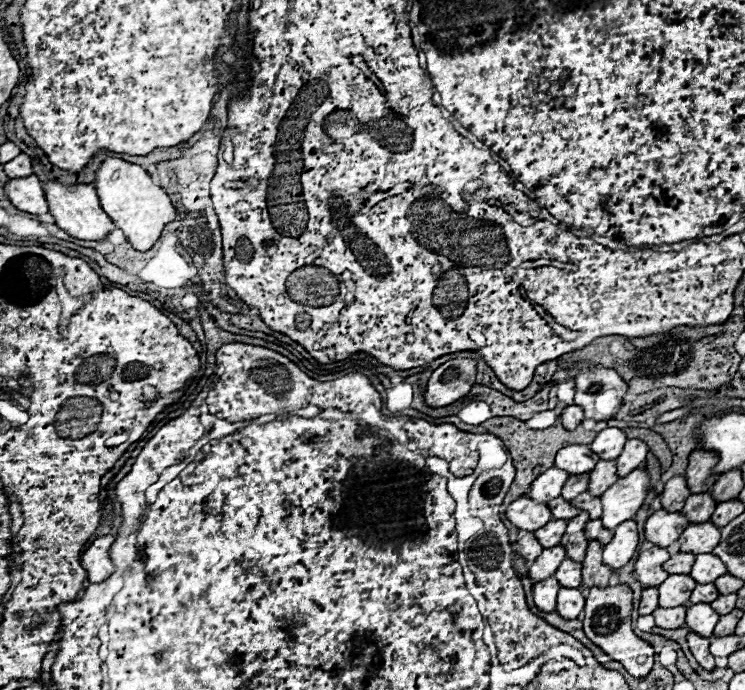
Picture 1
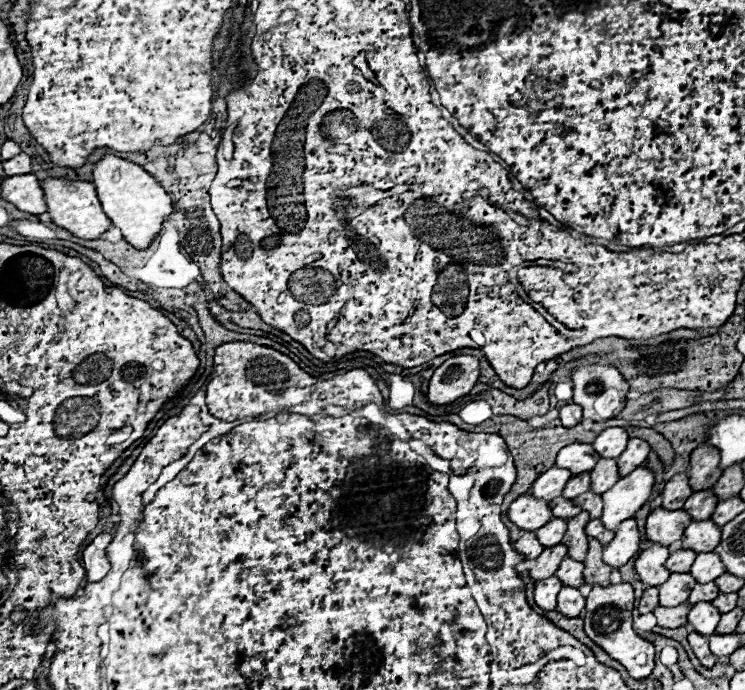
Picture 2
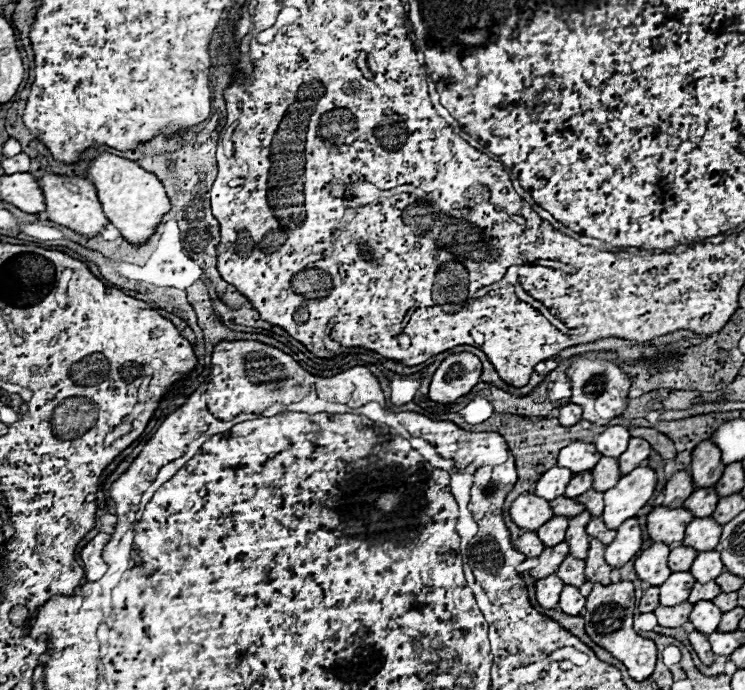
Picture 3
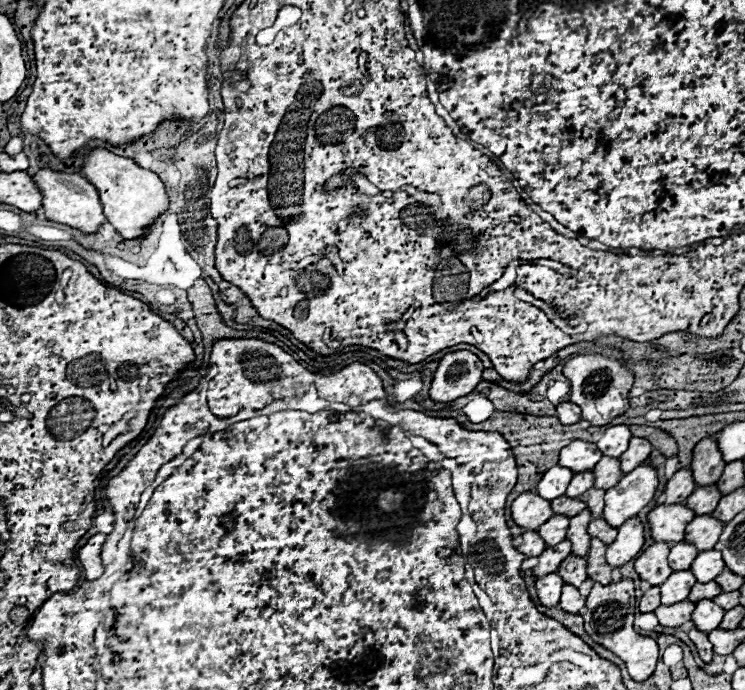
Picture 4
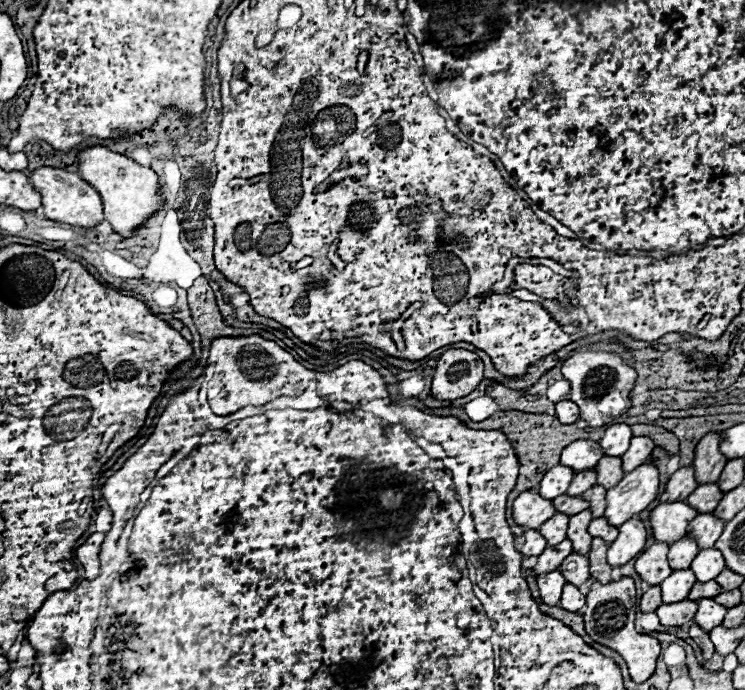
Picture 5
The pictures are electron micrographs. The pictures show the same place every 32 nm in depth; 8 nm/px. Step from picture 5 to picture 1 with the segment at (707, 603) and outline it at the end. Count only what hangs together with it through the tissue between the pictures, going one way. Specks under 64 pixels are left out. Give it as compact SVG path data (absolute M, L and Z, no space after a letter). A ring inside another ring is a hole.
M700 602L700 604L692 604L688 608L688 612L686 612L686 626L692 632L708 638L708 636L712 636L712 630L714 630L718 618L720 618L720 614L716 614L716 610L712 610L710 604L702 604Z

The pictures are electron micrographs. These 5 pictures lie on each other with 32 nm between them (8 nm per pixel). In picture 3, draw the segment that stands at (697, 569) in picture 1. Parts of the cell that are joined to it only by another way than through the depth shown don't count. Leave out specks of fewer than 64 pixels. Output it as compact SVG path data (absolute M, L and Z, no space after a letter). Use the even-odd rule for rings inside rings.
M714 550L712 552L698 552L698 556L696 556L690 572L694 574L694 578L700 584L716 580L724 572L724 564L720 560L720 554L716 554Z

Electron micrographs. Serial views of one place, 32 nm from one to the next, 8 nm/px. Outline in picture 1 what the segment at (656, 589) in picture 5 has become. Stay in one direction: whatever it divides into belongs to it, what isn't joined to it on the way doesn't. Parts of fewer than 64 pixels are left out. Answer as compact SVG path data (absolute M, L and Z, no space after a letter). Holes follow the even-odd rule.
M646 588L642 592L638 612L640 612L640 616L644 616L644 614L652 614L652 610L656 610L656 608L658 608L658 588Z

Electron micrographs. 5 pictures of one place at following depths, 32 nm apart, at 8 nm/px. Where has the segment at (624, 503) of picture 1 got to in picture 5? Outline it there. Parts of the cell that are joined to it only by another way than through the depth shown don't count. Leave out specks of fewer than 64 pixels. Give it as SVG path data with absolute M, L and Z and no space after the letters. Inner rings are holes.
M652 464L638 466L608 490L608 508L604 516L612 526L622 526L628 518L640 514L658 496L658 486L658 468Z

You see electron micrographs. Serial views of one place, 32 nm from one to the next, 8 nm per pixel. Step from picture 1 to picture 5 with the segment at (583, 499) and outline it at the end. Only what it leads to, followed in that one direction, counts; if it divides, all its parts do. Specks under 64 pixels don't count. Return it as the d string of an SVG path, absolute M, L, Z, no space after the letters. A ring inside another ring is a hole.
M592 486L592 490L586 490L582 494L582 498L584 500L590 500L590 508L592 508L594 518L604 516L604 510L606 510L606 488Z

